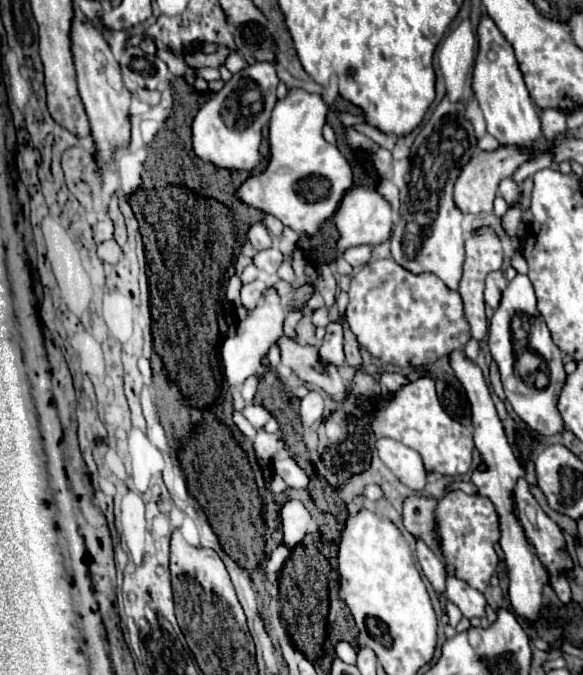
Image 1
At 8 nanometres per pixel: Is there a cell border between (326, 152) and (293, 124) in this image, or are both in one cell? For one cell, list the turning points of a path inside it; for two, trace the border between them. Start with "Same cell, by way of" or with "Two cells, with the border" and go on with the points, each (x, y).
Same cell, by way of (317, 158), (298, 139)

